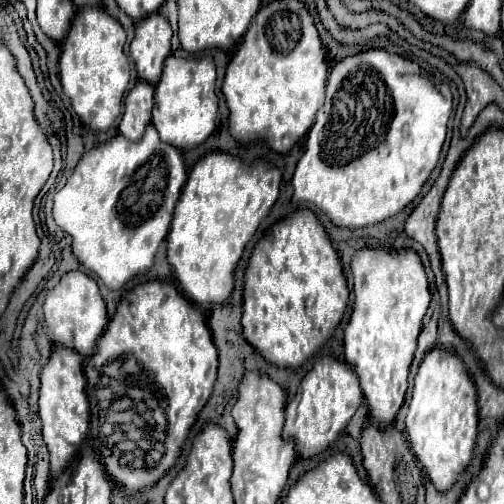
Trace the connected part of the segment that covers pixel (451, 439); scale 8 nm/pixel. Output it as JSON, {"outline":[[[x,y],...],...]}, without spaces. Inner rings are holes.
{"outline":[[[434,347],[424,355],[414,379],[406,431],[414,455],[434,487],[438,487],[438,491],[450,489],[458,475],[468,467],[478,433],[476,385],[454,351]]]}

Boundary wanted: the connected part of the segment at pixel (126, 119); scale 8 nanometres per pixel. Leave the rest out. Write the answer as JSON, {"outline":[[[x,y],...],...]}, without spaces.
{"outline":[[[138,81],[134,89],[126,95],[122,121],[118,125],[120,133],[130,139],[138,141],[144,133],[144,127],[150,123],[150,111],[154,105],[154,85],[146,81]]]}

